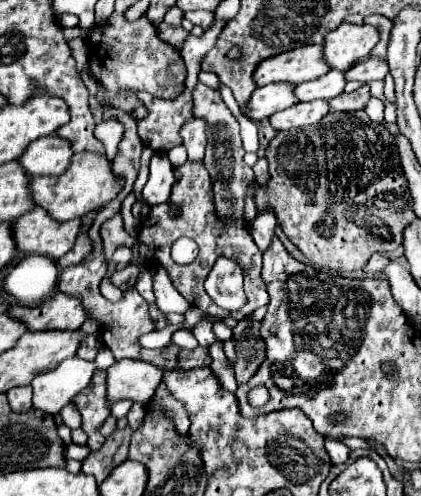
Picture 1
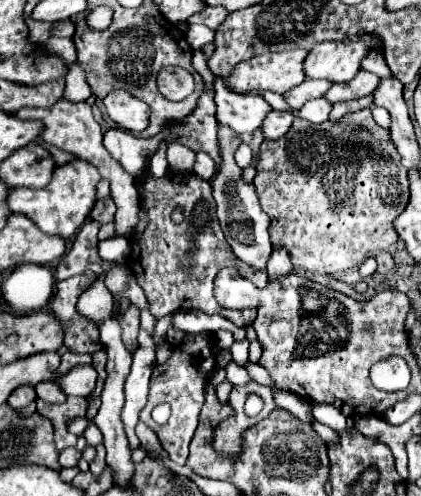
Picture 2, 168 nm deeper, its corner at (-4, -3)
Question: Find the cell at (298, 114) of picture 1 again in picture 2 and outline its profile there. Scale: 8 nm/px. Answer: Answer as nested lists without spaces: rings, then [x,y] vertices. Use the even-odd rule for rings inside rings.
[[[271,110],[269,116],[265,116],[263,124],[261,124],[261,132],[265,136],[265,140],[279,140],[293,122],[293,112],[279,112],[279,110]]]

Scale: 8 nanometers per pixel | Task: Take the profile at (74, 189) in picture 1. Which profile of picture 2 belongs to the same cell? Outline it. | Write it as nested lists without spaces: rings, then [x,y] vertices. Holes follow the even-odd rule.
[[[69,162],[57,168],[57,172],[53,172],[51,182],[37,190],[37,188],[13,188],[7,196],[7,206],[11,212],[15,214],[23,214],[29,220],[33,220],[37,224],[37,228],[45,234],[51,236],[61,236],[61,238],[69,238],[73,236],[81,224],[85,222],[85,218],[89,216],[93,204],[95,204],[95,186],[101,180],[97,168],[89,162]]]

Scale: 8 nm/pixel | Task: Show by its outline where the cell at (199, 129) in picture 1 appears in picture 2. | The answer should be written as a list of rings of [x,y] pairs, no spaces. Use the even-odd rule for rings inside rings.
[[[197,152],[197,160],[195,160],[195,168],[193,172],[197,176],[201,176],[203,180],[211,180],[215,174],[215,164],[211,160],[211,156],[207,152]]]

